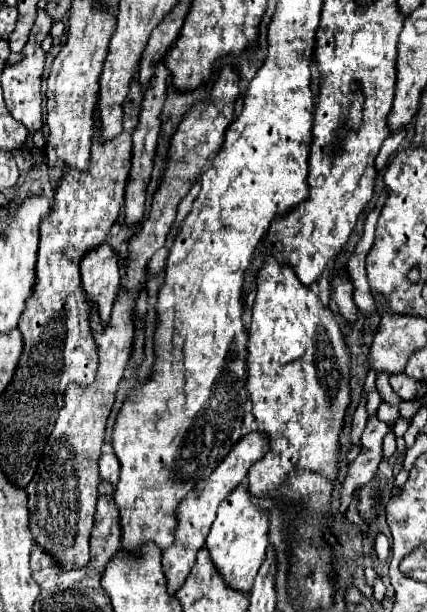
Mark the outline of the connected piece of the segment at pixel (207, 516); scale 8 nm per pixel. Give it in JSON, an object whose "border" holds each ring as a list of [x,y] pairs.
{"border":[[[251,432],[247,436],[243,436],[233,448],[231,454],[227,454],[227,458],[217,466],[217,470],[205,478],[203,482],[199,482],[195,486],[195,490],[191,490],[191,494],[187,494],[187,498],[183,498],[183,502],[179,502],[179,510],[177,510],[177,532],[175,532],[175,542],[171,548],[163,550],[163,570],[165,570],[165,578],[167,578],[167,592],[173,596],[179,586],[185,582],[191,566],[195,564],[195,556],[199,552],[199,548],[205,544],[205,538],[209,534],[211,522],[215,520],[217,508],[219,504],[241,484],[247,480],[247,472],[249,468],[259,462],[259,458],[263,458],[263,454],[267,452],[267,438],[263,438],[261,432]]]}

